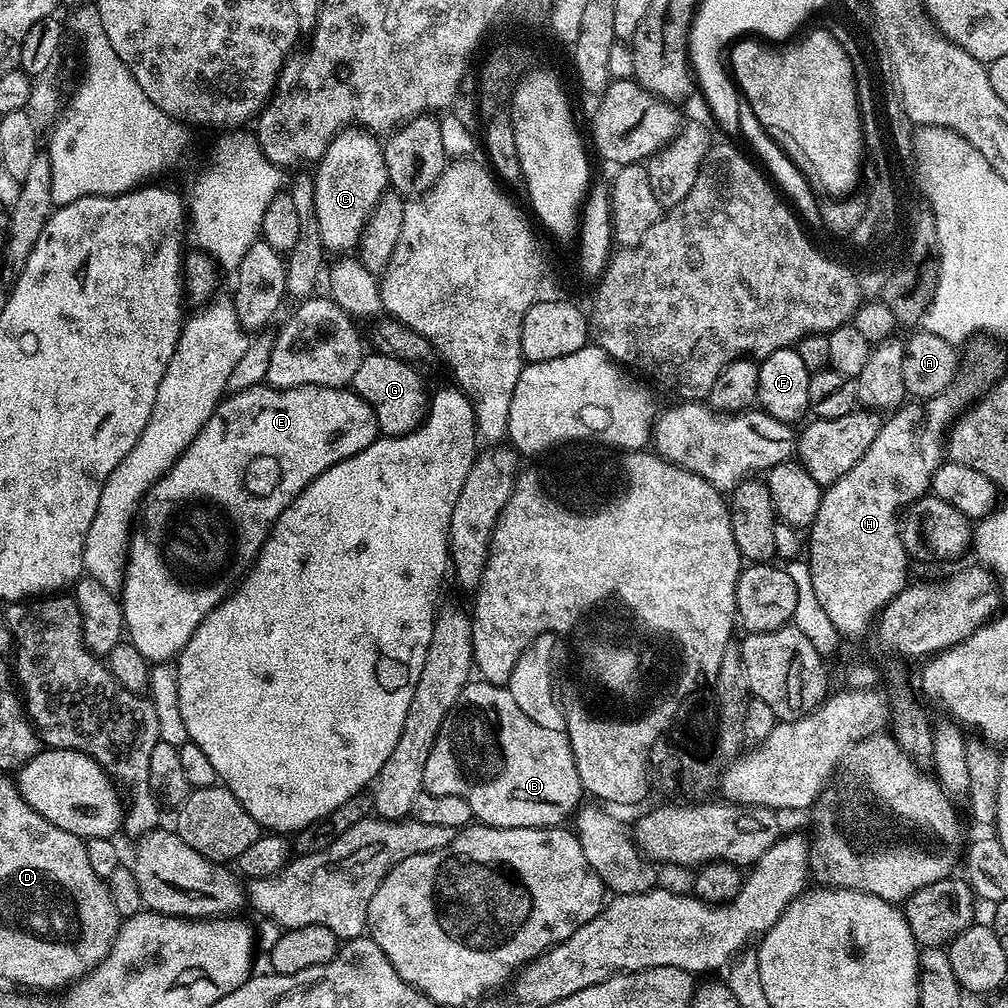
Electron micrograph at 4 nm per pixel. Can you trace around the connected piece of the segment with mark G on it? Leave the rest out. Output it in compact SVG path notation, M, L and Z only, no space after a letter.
M379 350L365 355L358 366L350 385L374 410L376 421L385 437L405 436L424 423L430 407L429 389L424 389L424 380L415 372L413 365L406 360L397 360L387 352Z

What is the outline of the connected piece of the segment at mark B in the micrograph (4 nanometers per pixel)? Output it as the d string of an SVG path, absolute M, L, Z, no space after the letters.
M483 678L473 679L458 698L456 705L446 714L442 726L438 730L438 738L434 738L434 746L430 750L430 759L426 762L424 775L424 791L430 794L454 794L462 798L470 806L473 817L481 824L489 824L491 828L550 828L565 823L564 819L571 817L581 807L580 796L585 795L582 782L578 778L578 766L574 762L572 747L567 735L558 730L546 730L546 726L538 726L538 722L530 722L526 714L522 714L522 706L514 702L507 687L499 684L490 684Z

